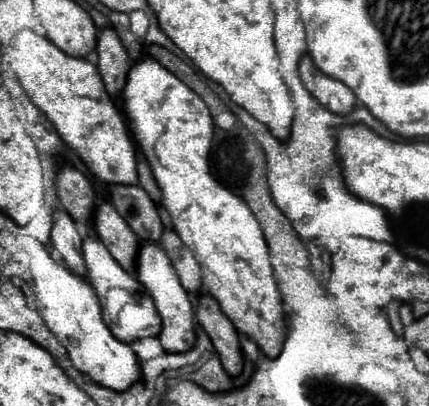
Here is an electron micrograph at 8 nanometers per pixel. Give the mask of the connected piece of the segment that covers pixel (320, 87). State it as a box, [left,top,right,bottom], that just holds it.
[298,53,356,115]

